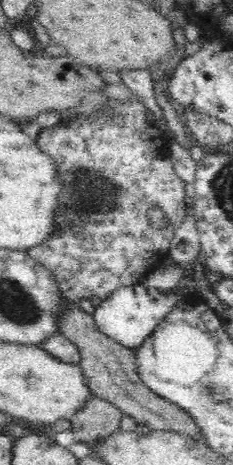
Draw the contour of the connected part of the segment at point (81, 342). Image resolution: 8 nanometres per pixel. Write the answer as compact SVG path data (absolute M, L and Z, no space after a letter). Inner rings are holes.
M67 301L64 307L66 307L66 314L62 316L61 333L80 350L82 360L79 365L96 397L109 402L123 415L131 416L139 425L147 426L152 431L186 433L201 440L200 427L188 411L156 394L144 384L138 372L136 353L132 349L105 336L97 327L93 315L83 311L77 303Z

